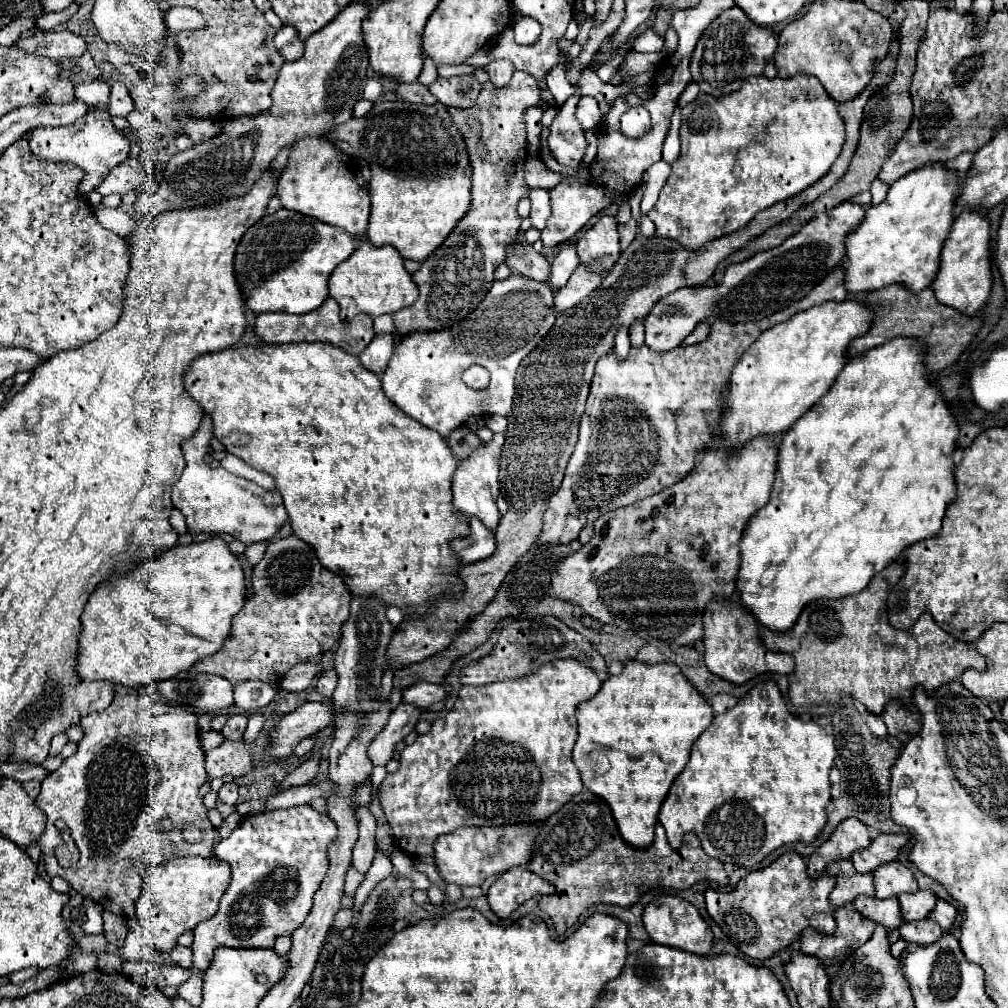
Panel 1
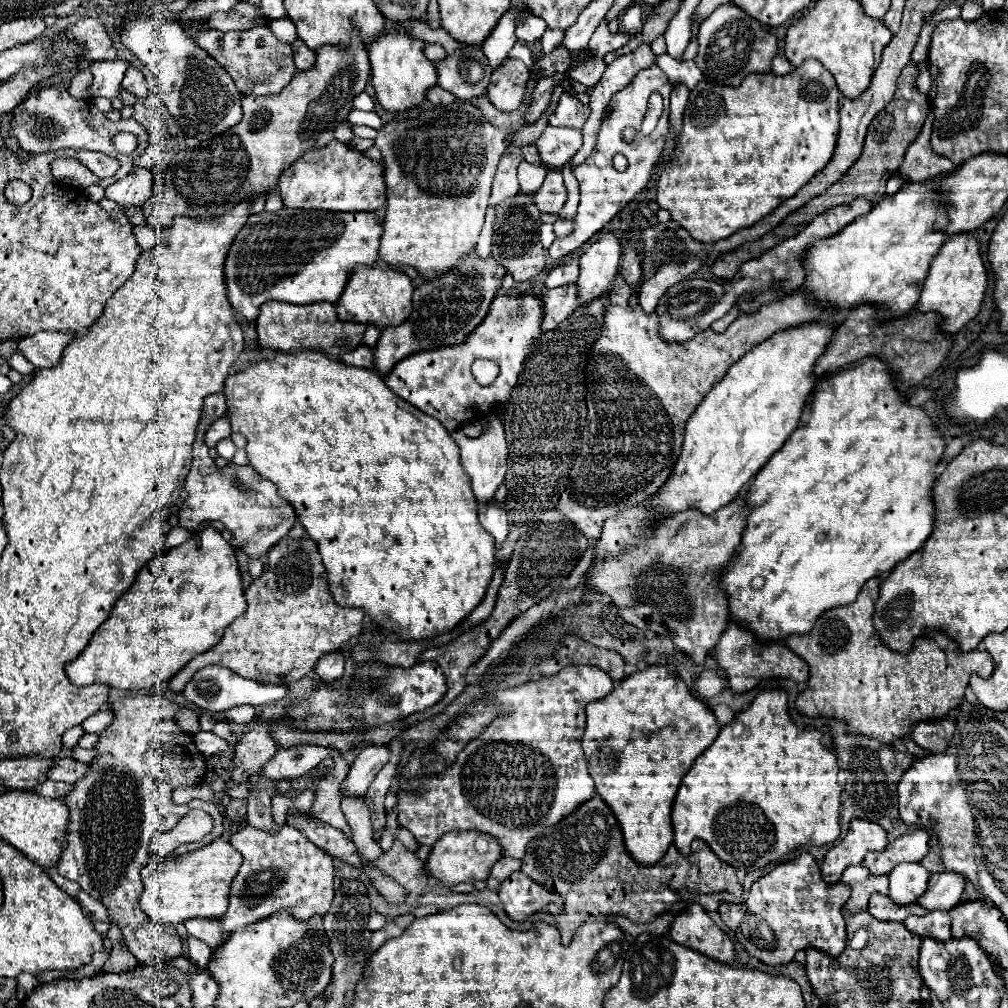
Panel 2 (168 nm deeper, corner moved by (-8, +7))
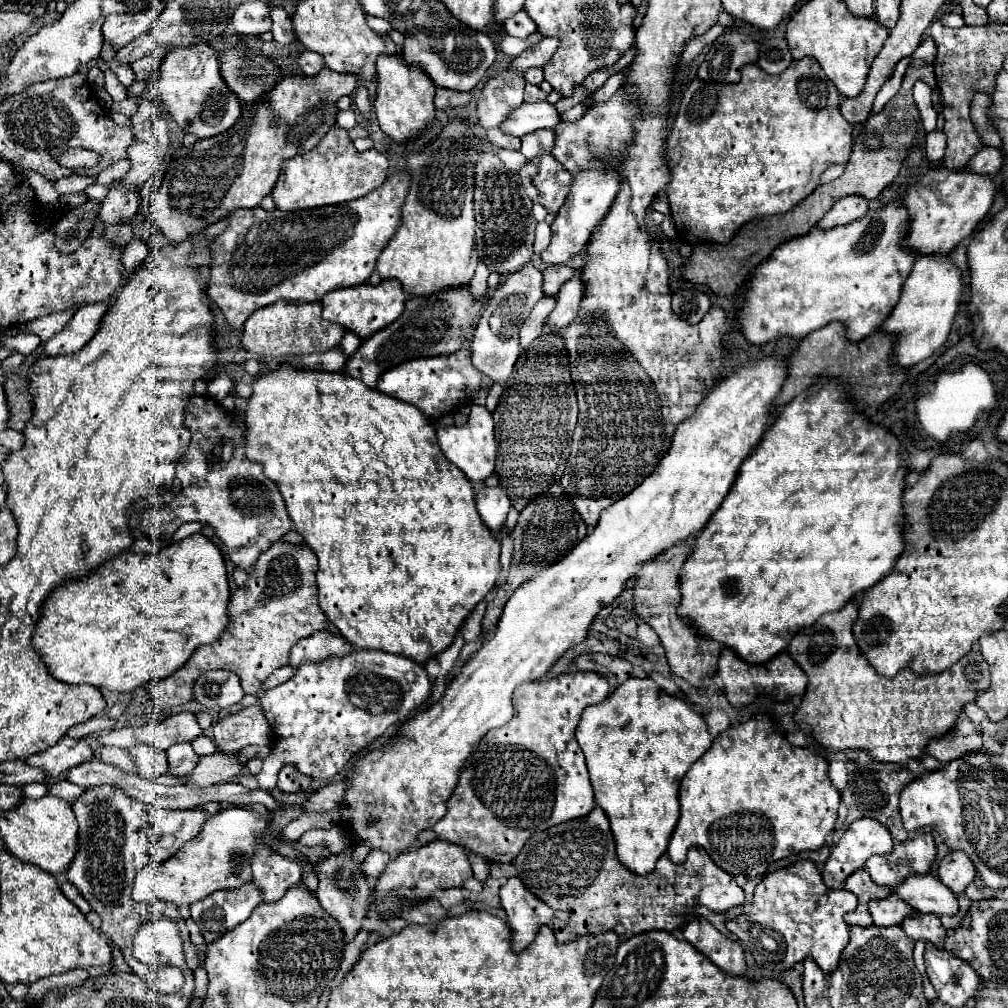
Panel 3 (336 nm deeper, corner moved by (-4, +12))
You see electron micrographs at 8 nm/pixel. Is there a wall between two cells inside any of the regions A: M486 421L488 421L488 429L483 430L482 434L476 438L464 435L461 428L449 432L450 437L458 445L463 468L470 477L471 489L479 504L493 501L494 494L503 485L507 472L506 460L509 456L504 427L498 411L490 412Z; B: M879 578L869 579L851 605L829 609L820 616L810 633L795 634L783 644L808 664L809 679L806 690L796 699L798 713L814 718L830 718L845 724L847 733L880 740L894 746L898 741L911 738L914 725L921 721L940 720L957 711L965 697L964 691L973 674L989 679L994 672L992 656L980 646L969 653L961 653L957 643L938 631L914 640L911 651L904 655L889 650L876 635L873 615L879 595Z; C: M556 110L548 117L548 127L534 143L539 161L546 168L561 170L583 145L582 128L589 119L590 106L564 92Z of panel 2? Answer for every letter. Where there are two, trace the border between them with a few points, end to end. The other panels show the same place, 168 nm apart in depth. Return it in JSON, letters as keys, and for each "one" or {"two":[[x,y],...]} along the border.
{"A":"one","B":"one","C":{"two":[[549,126],[565,126],[581,130]]}}

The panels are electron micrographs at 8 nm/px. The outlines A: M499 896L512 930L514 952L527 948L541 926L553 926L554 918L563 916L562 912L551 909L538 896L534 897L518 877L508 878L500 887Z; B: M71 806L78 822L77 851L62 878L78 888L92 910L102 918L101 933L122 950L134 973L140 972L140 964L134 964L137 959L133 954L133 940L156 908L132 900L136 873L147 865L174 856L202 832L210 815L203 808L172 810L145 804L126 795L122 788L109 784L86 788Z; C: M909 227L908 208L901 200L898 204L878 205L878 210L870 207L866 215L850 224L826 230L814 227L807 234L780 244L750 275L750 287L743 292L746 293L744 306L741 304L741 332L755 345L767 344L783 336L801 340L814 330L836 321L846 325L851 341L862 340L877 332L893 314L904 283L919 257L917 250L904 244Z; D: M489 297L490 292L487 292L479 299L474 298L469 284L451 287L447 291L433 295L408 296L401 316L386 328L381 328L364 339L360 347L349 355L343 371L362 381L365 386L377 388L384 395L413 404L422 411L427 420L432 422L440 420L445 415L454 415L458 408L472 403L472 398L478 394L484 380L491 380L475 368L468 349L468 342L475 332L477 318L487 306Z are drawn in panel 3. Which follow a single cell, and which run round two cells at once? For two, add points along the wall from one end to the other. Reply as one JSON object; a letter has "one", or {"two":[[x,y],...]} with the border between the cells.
{"A":"one","B":"one","C":"one","D":{"two":[[467,348],[460,347],[447,354],[406,359],[385,371],[378,378],[376,387]]}}

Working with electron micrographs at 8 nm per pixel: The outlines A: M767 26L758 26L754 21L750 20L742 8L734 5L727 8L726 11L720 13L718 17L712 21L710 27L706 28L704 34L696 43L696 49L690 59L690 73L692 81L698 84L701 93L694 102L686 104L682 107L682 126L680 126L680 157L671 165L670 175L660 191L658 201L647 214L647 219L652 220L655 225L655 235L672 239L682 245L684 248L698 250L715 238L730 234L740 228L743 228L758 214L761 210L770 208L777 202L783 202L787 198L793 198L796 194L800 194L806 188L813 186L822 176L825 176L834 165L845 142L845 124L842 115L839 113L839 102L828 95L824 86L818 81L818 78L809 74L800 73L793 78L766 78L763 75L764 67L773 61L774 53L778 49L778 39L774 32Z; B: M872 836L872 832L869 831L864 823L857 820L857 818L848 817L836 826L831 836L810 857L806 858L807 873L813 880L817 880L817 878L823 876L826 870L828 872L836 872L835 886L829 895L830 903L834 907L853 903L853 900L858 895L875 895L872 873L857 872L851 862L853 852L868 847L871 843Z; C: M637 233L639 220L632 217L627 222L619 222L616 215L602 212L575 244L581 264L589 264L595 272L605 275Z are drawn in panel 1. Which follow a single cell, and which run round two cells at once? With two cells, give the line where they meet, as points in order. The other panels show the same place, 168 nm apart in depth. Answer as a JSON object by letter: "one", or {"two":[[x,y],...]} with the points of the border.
{"A":{"two":[[762,75],[750,75],[738,89],[723,95],[715,96],[704,91],[701,92]]},"B":{"two":[[850,859],[833,859],[825,867],[826,869]]},"C":{"two":[[620,222],[617,225],[617,232],[619,234],[621,250]]}}

